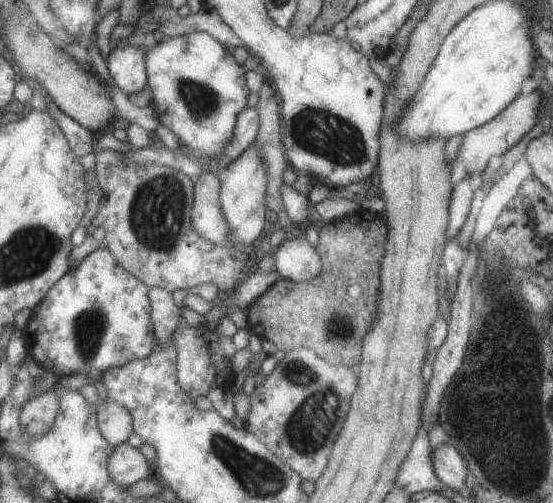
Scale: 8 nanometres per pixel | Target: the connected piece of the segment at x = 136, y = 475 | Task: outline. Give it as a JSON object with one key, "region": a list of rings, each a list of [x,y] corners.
{"region":[[[121,443],[113,449],[108,465],[118,484],[128,487],[150,476],[151,469],[147,460],[141,450],[137,450],[128,443]]]}

